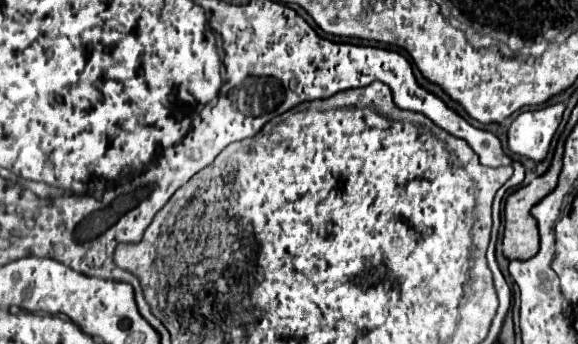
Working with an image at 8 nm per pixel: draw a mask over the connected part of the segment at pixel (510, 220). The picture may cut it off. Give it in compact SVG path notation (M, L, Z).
M560 159L554 161L554 165L540 175L536 181L530 181L524 189L518 189L516 193L512 193L506 199L506 207L504 207L504 239L502 239L502 247L504 247L504 255L508 259L528 259L536 255L538 249L538 227L534 217L530 215L530 209L536 201L540 201L542 197L546 197L558 181L558 173L560 173Z

